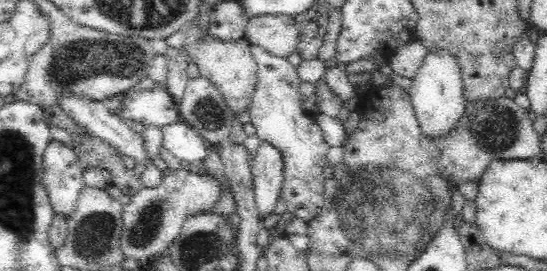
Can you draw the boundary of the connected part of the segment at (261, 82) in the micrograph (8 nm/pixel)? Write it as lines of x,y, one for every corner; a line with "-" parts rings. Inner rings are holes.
252,46
252,58
256,62
256,91
249,110
250,122
260,142
271,145
281,153
284,181
280,198
284,200
286,210
297,218
311,222
324,207
326,179
323,168
329,165
327,151
330,146
316,116
303,110
305,98
299,91
302,80
293,64
258,46

